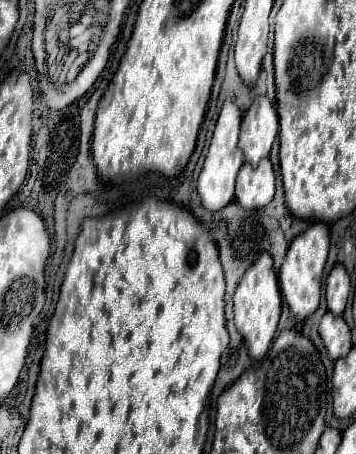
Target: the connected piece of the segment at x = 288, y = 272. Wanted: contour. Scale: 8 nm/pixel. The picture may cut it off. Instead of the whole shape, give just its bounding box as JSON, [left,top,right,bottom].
[280,223,330,321]

